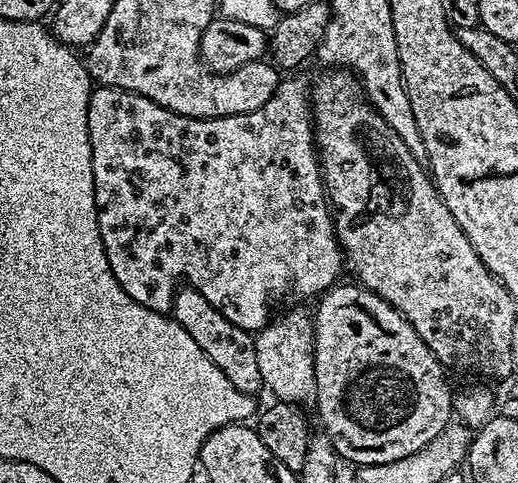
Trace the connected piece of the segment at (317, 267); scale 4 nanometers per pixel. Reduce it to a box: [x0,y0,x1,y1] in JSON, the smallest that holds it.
[88,76,342,332]

